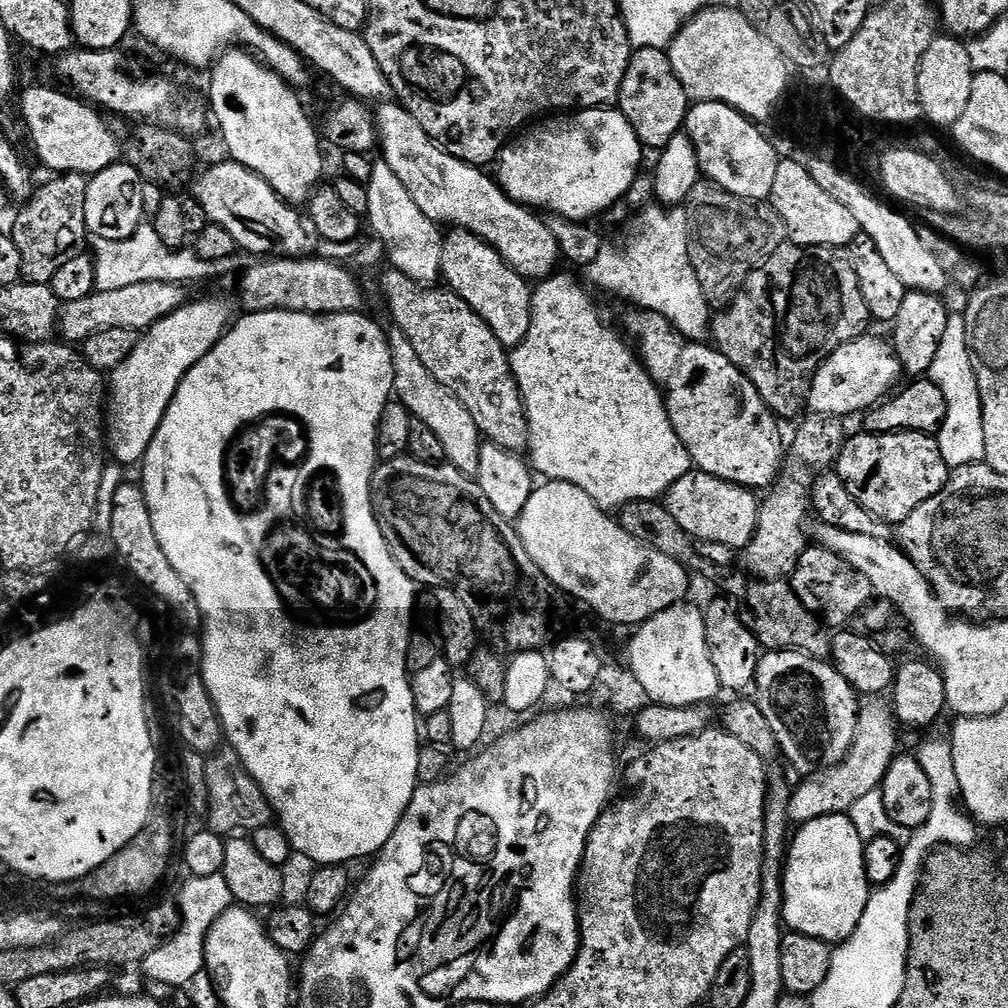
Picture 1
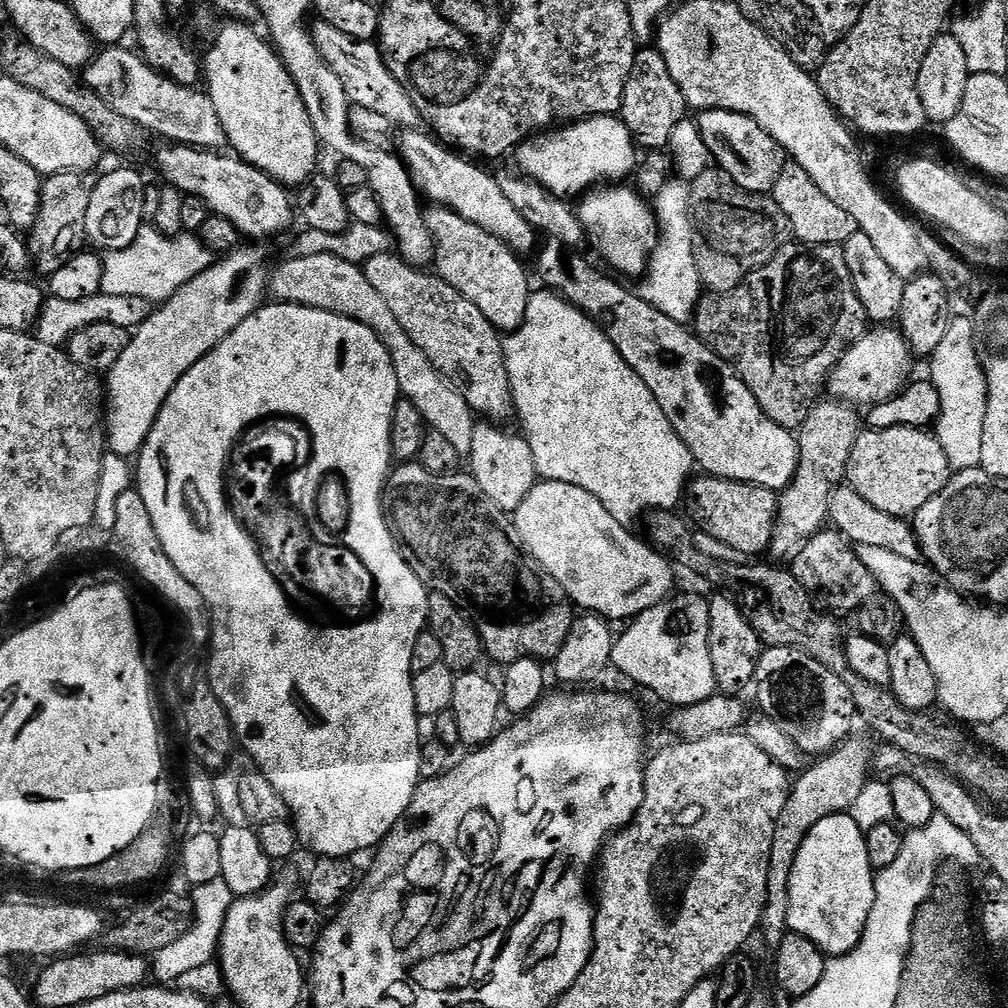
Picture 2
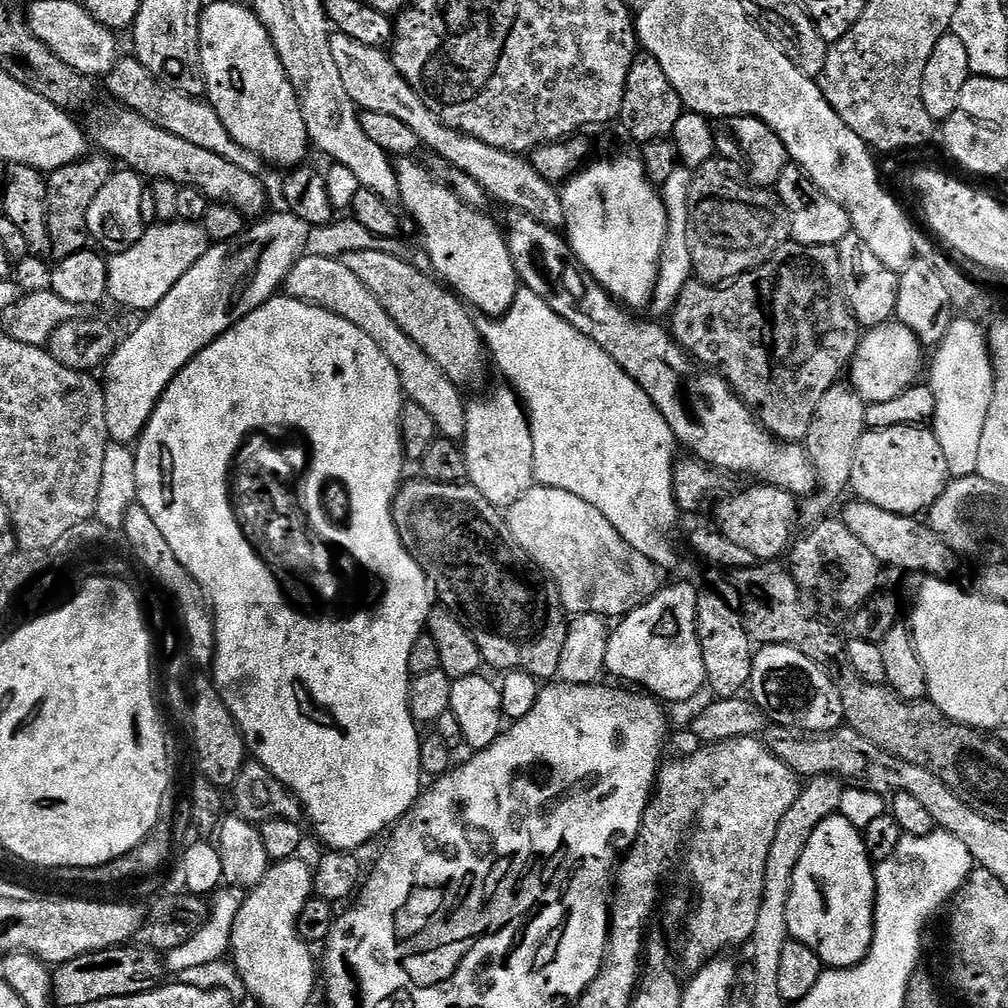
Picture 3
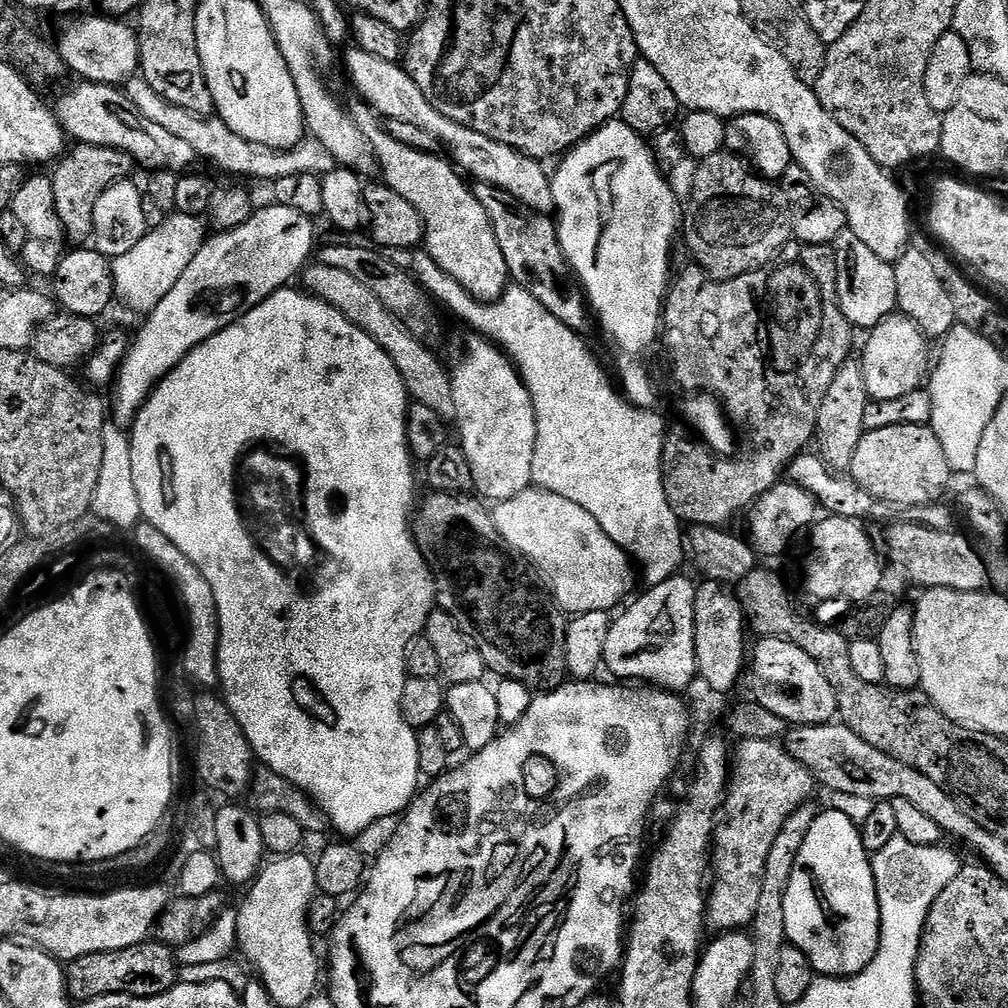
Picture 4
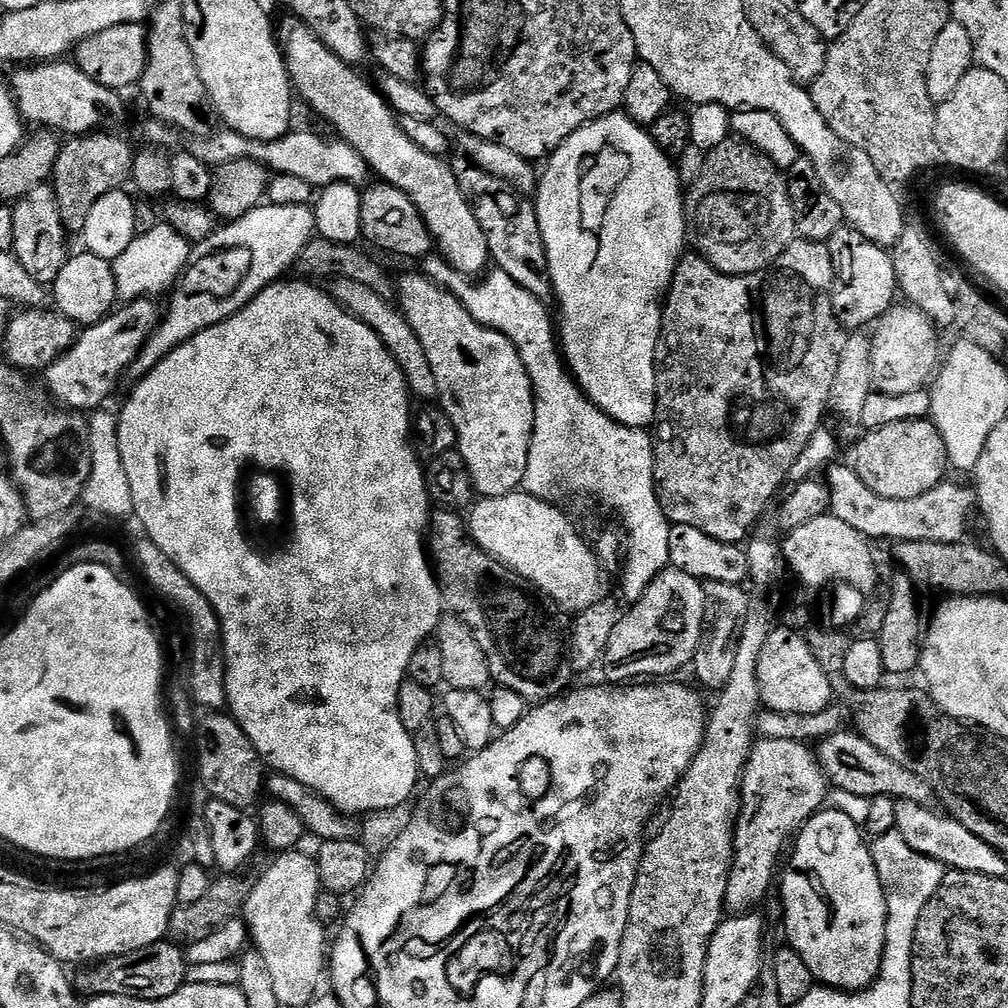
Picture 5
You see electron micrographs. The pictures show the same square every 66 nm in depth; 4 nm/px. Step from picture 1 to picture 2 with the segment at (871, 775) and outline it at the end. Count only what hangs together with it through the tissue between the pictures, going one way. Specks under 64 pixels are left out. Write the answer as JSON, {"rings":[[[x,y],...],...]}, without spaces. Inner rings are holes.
{"rings":[[[845,743],[835,749],[834,754],[828,754],[817,759],[813,763],[816,764],[813,768],[812,765],[805,767],[804,771],[795,777],[788,793],[786,806],[782,806],[782,814],[776,819],[774,842],[770,846],[770,866],[768,867],[768,904],[764,908],[762,921],[762,933],[764,932],[764,940],[769,944],[769,949],[775,950],[782,942],[784,935],[789,931],[788,887],[790,886],[790,874],[794,870],[794,858],[798,858],[798,850],[802,846],[806,834],[810,834],[810,830],[814,830],[814,826],[818,826],[818,822],[822,822],[822,818],[847,813],[851,809],[854,798],[858,798],[858,794],[870,783],[868,768],[864,765],[864,759],[868,756],[868,748],[864,744],[852,743]]]}

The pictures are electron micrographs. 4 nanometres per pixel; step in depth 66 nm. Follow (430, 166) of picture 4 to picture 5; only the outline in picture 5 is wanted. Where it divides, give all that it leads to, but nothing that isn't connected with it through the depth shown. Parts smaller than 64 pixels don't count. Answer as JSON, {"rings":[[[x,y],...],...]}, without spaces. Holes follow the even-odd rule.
{"rings":[[[288,18],[281,28],[279,25],[278,43],[299,99],[301,96],[330,127],[336,128],[335,135],[358,150],[383,183],[402,190],[402,194],[414,202],[430,230],[433,245],[454,270],[479,277],[490,264],[486,234],[482,234],[482,226],[478,226],[478,218],[474,218],[474,210],[458,186],[451,163],[414,146],[401,130],[397,113],[389,108],[383,95],[373,85],[372,89],[353,65],[326,50],[302,21]]]}

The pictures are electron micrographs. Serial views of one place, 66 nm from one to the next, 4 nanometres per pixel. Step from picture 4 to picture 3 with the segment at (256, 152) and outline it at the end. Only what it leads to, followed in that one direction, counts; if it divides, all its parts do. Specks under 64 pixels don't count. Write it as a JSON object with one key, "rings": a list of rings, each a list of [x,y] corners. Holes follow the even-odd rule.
{"rings":[[[135,58],[124,59],[117,59],[116,65],[106,77],[108,92],[112,95],[109,97],[115,103],[123,105],[130,111],[136,111],[142,118],[148,119],[154,126],[161,127],[170,134],[184,138],[186,141],[194,143],[195,146],[210,150],[213,154],[218,154],[219,157],[234,163],[239,169],[246,170],[249,174],[258,177],[265,175],[265,160],[258,154],[246,150],[238,142],[234,142],[230,130],[226,130],[226,126],[222,126],[222,118],[218,118],[218,114],[213,110],[211,104],[161,84],[160,81],[153,78],[150,70],[146,70],[146,66],[142,66],[142,62],[138,62]]]}

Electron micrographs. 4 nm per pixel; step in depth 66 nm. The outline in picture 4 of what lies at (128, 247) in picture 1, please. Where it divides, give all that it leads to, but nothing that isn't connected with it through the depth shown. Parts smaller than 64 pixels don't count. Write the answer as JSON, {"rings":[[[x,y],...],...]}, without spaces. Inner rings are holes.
{"rings":[[[184,213],[165,215],[164,221],[157,228],[149,228],[144,237],[126,254],[115,257],[112,260],[112,273],[114,274],[115,299],[120,300],[132,312],[147,314],[153,312],[174,290],[178,278],[186,274],[186,266],[194,262],[194,254],[202,250],[206,239],[206,224],[201,217],[187,216]]]}

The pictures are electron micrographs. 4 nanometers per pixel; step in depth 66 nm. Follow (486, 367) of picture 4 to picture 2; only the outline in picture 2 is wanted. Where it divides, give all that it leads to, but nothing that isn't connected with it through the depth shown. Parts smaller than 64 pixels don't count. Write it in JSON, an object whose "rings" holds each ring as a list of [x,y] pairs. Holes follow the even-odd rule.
{"rings":[[[492,422],[477,423],[474,430],[474,442],[470,442],[470,450],[466,460],[472,463],[470,474],[478,482],[482,494],[501,513],[514,514],[518,506],[530,494],[530,490],[538,483],[534,454],[530,454],[530,446],[525,442],[523,435],[507,432],[507,427],[497,426]]]}

